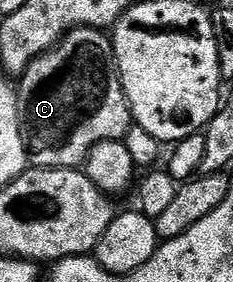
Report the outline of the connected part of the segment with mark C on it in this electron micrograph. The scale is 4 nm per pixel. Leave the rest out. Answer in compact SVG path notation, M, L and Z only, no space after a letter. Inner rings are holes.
M80 26L76 30L71 30L56 46L51 46L41 58L35 58L26 68L26 72L19 75L18 93L16 96L16 107L20 113L20 131L24 146L28 149L28 161L33 167L43 168L46 170L70 170L79 167L88 159L88 154L98 144L103 142L119 142L130 132L134 125L132 121L132 109L126 100L126 92L122 88L120 73L116 67L116 57L112 51L111 37L103 30L92 30L89 26Z

